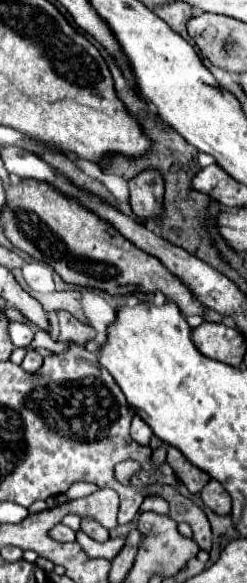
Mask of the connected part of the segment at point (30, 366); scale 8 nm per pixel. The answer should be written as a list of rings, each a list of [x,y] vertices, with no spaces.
[[[30,350],[30,352],[26,352],[24,362],[22,362],[20,366],[22,366],[26,372],[38,372],[40,366],[42,366],[42,356],[40,356],[36,350]]]

